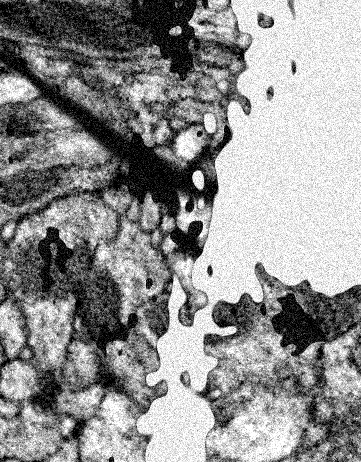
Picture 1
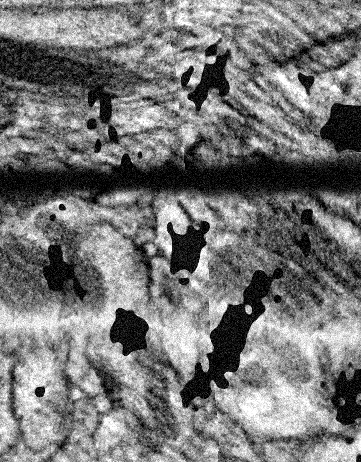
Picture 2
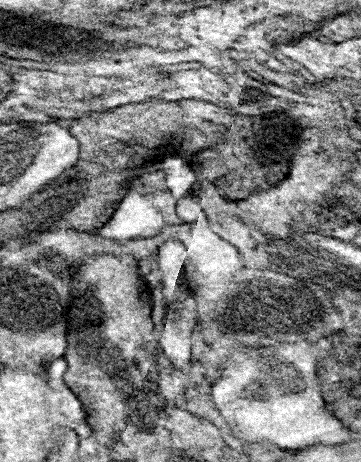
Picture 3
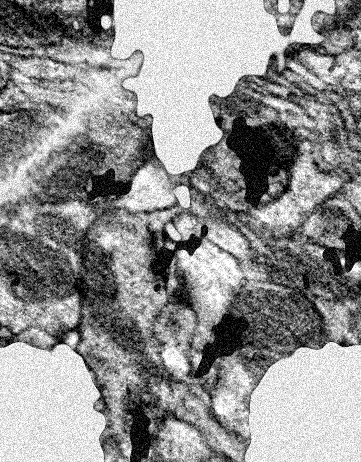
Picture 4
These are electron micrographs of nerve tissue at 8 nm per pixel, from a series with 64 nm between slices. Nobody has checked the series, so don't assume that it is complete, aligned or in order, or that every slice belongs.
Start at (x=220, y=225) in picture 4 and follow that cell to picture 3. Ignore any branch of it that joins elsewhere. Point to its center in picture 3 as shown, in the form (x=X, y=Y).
(x=251, y=243)

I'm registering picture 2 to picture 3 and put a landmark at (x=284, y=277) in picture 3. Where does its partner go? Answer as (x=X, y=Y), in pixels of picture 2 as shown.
(x=264, y=248)

